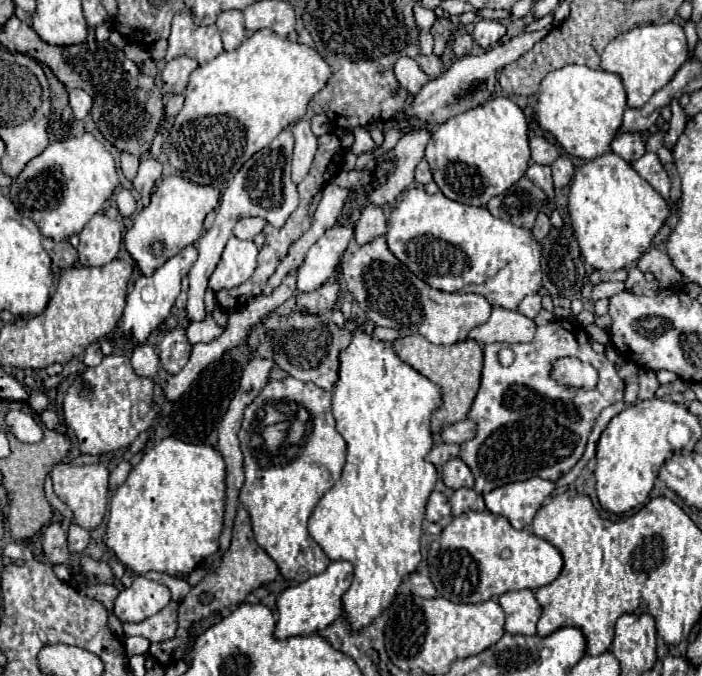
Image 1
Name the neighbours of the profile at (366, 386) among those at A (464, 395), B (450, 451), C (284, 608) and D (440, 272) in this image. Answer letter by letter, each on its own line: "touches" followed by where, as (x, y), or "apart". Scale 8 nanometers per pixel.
A: touches (423, 376)
B: touches (429, 461)
C: touches (351, 580)
D: apart

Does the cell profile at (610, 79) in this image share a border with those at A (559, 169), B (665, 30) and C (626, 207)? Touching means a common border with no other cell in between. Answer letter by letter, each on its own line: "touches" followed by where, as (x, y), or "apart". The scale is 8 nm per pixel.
A: touches (568, 155)
B: touches (621, 82)
C: touches (597, 156)

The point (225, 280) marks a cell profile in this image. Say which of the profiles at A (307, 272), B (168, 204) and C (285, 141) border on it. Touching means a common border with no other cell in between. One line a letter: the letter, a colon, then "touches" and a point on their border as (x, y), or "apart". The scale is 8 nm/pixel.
A: apart
B: apart
C: touches (219, 261)

